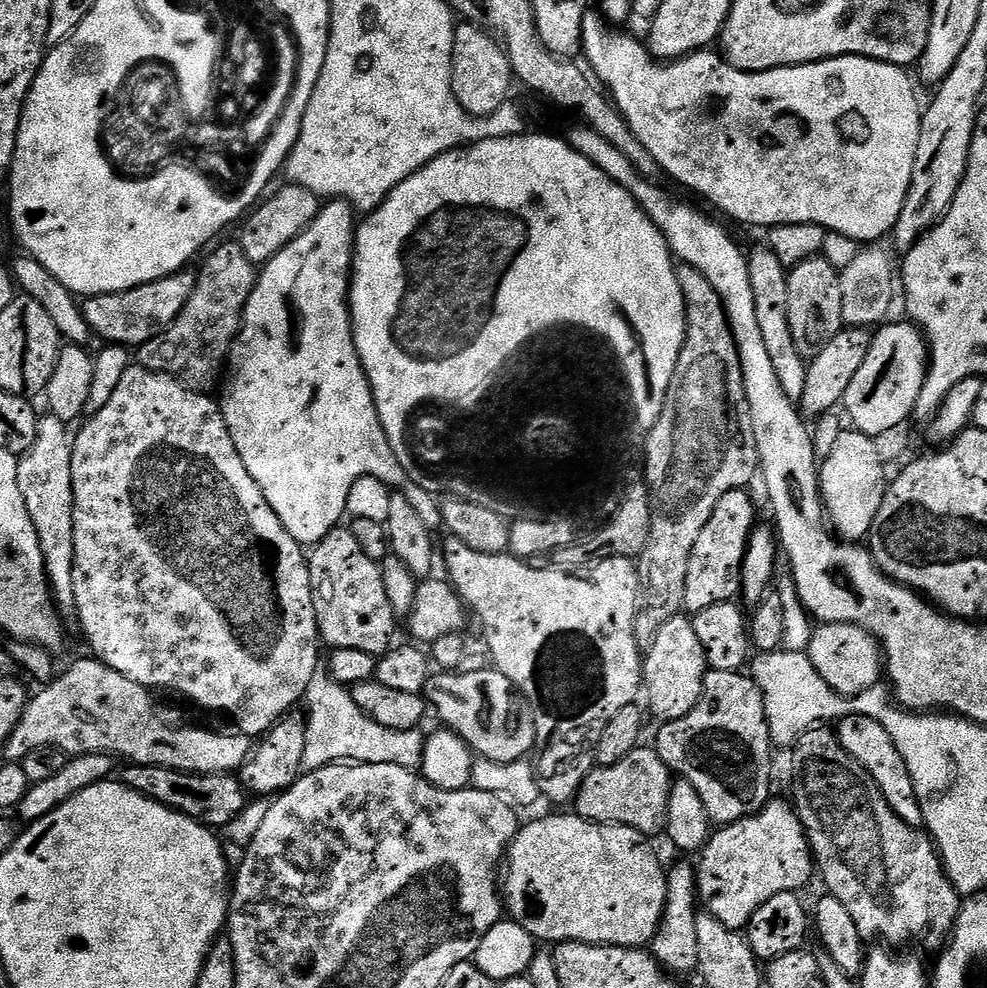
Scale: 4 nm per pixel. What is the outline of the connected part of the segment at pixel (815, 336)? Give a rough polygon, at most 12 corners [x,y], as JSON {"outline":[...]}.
{"outline":[[823,255],[788,272],[790,334],[810,361],[845,327]]}

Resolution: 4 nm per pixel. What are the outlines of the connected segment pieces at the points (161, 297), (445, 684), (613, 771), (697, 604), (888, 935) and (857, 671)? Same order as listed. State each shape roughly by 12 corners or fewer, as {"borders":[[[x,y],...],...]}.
{"borders":[[[181,270],[87,297],[93,337],[129,350],[158,338],[194,294]],[[495,667],[429,675],[423,695],[477,757],[523,761],[537,719]],[[655,747],[581,779],[575,815],[663,833],[674,779]],[[751,491],[718,498],[686,566],[684,608],[740,596]],[[831,727],[794,811],[860,937],[943,949],[962,897]],[[857,624],[813,627],[806,649],[839,696],[882,680],[880,641]]]}

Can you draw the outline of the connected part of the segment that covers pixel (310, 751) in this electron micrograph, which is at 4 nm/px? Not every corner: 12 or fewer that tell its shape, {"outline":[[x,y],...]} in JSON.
{"outline":[[331,671],[310,678],[302,769],[424,762],[425,733],[378,726]]}

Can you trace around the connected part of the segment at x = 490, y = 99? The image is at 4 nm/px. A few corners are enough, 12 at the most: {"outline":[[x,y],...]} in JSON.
{"outline":[[467,22],[452,51],[454,98],[472,116],[509,103],[512,67],[495,36]]}

